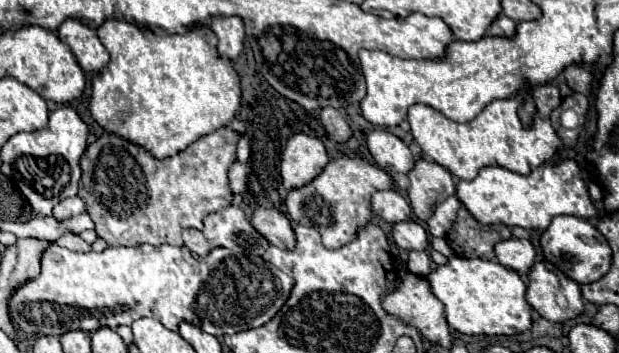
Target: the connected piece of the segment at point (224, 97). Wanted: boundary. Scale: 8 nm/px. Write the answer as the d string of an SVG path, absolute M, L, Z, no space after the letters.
M241 16L215 18L211 28L195 26L185 34L165 36L125 20L105 20L97 36L111 54L111 62L93 78L91 114L107 132L137 142L155 158L185 150L197 138L227 126L239 110L239 76L231 60L243 52Z

